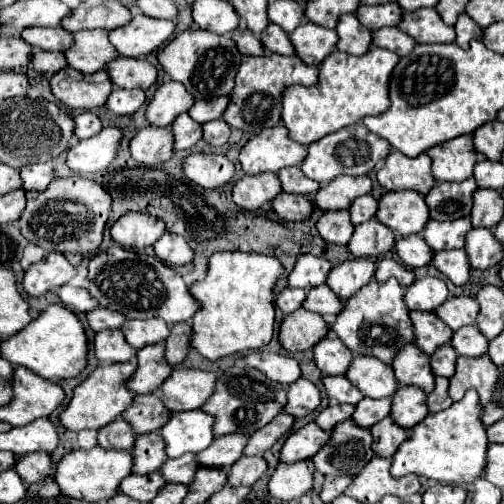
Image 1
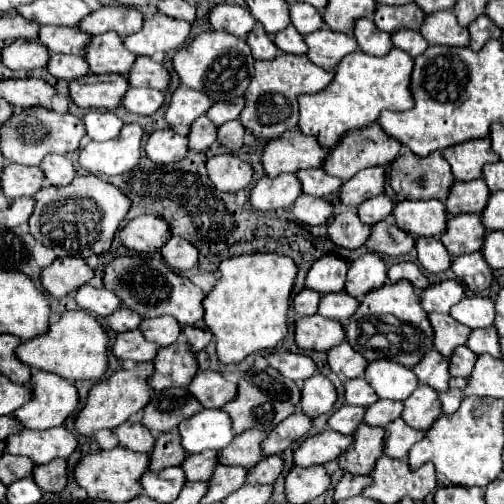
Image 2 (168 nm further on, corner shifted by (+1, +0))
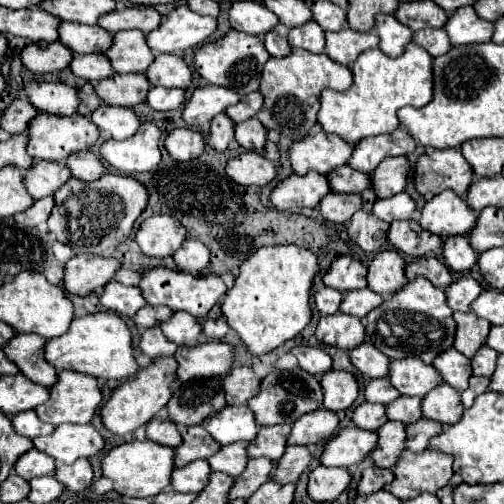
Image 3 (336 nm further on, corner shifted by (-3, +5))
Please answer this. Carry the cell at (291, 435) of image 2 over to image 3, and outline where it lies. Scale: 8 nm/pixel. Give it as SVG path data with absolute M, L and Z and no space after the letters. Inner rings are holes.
M324 408L308 412L292 424L292 430L288 434L288 446L292 444L308 446L308 444L326 440L334 434L336 426L338 426L338 416L334 412Z

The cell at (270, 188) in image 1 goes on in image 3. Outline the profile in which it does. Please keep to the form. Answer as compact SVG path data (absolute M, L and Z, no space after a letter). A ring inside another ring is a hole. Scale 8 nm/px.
M308 172L304 176L292 174L276 184L270 192L270 204L276 210L290 210L290 208L312 208L316 206L326 194L330 186L324 174Z

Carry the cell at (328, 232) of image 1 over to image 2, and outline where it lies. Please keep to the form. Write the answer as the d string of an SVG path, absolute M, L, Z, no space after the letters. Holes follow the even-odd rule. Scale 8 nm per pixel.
M354 211L340 213L328 223L330 241L334 241L338 247L346 247L346 249L362 247L368 241L370 231L372 231L372 227L364 225Z

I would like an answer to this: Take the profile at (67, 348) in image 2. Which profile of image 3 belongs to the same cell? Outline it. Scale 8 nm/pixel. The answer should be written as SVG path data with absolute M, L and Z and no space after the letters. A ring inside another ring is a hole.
M96 312L74 318L66 334L46 342L44 360L56 370L76 370L104 380L126 380L138 370L138 364L134 362L130 330L126 322L112 312Z

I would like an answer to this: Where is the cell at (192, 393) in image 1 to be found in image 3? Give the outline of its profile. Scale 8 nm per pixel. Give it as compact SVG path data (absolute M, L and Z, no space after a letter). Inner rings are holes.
M234 366L222 378L222 390L228 404L244 404L260 390L260 378L248 366Z

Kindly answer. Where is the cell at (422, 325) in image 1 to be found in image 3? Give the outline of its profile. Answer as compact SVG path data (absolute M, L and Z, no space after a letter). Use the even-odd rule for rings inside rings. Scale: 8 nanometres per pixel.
M454 312L454 320L456 320L454 348L466 358L472 358L478 346L484 344L484 338L488 336L490 330L490 322L476 318L476 314L472 312Z

